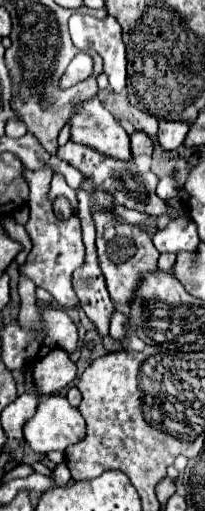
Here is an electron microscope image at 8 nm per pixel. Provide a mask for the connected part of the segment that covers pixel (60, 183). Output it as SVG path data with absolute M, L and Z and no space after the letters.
M55 172L55 174L53 174L53 180L51 180L50 183L48 198L53 202L59 194L67 196L67 198L73 202L74 214L77 216L78 201L77 198L75 198L75 190L71 190L71 188L67 186L65 178L61 178L61 174L57 174L57 172Z

